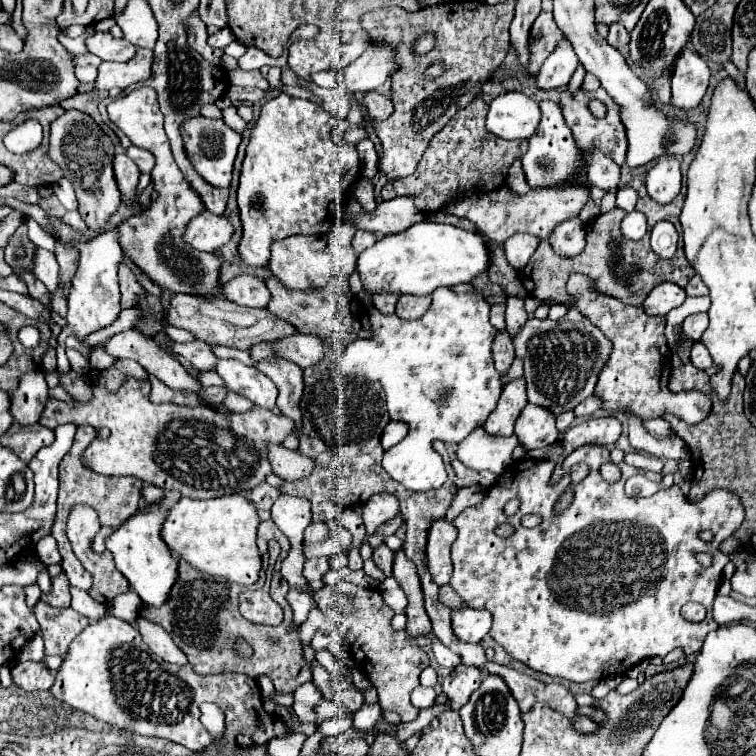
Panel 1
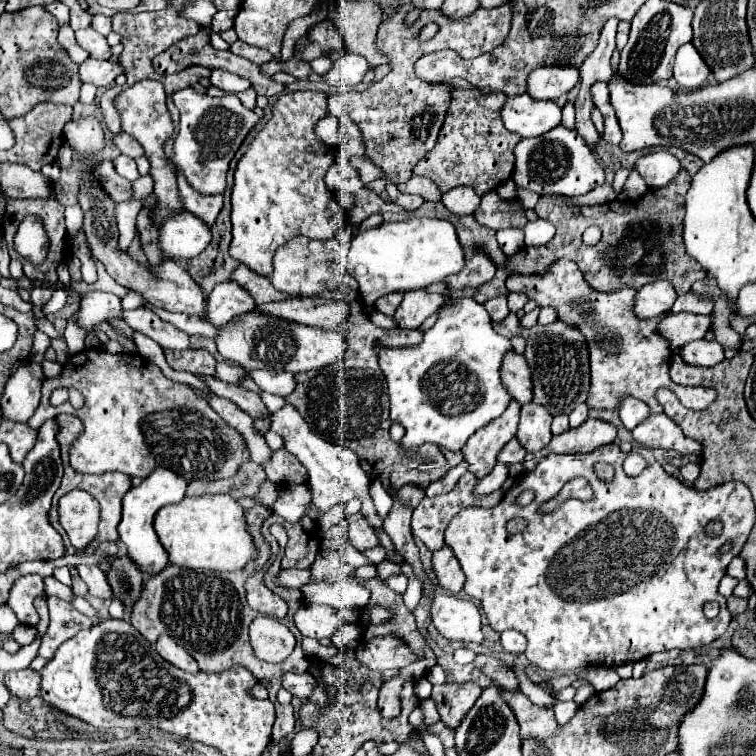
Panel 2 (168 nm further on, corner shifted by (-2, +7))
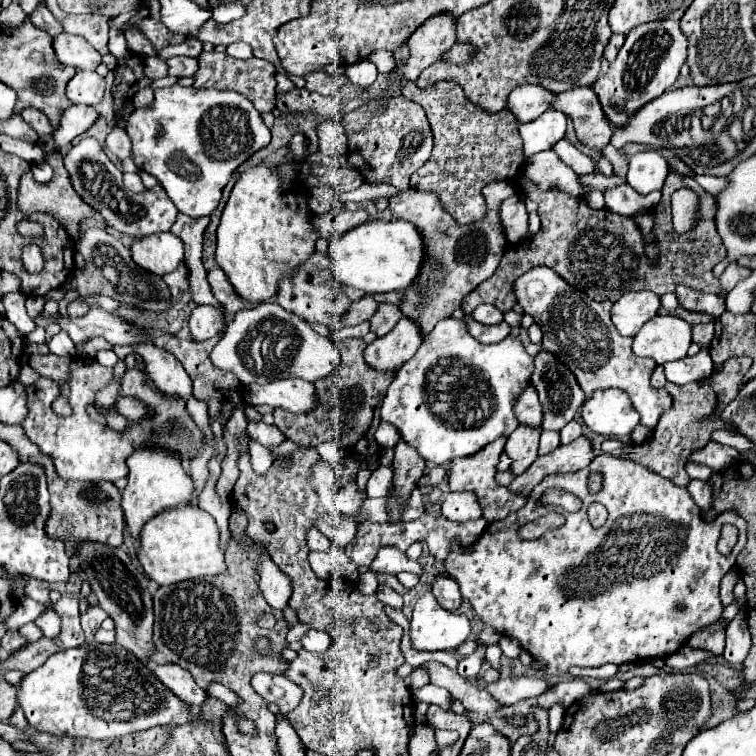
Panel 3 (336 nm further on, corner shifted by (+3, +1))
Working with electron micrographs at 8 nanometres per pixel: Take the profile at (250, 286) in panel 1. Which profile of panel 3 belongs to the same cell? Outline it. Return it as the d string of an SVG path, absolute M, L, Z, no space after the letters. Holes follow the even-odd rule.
M198 306L192 310L188 328L194 342L204 342L218 334L218 326L222 326L222 310L214 310L212 306Z

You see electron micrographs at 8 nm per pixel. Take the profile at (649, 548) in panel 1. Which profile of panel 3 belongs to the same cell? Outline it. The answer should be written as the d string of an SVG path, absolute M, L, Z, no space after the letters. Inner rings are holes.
M612 454L596 456L584 470L574 474L544 478L538 488L532 490L528 504L504 518L486 526L486 534L468 552L462 546L454 546L446 558L448 576L460 584L462 598L466 598L482 622L490 624L504 636L512 636L520 646L532 654L534 660L546 662L548 676L562 676L570 666L602 666L624 664L646 658L666 658L678 652L686 640L702 626L714 624L722 614L722 602L718 586L722 576L736 564L736 556L746 544L746 522L734 512L716 516L714 522L704 522L694 498L686 488L672 484L662 476L650 474L636 462L622 462ZM592 472L602 474L602 490L592 494L588 490L588 476ZM560 488L572 492L582 500L582 508L574 514L564 512L560 506L554 510L564 514L566 524L558 530L546 532L538 540L524 540L518 536L518 528L548 512L546 506L538 508L538 500L544 490ZM592 502L600 502L608 508L608 520L604 528L594 530L588 522L586 508ZM734 524L738 528L738 542L730 556L722 556L716 548L720 528Z

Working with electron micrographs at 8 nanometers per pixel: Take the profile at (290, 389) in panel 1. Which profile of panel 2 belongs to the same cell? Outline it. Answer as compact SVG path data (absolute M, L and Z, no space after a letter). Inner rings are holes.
M287 404L285 408L281 408L279 412L273 414L271 430L277 432L285 440L285 448L291 454L295 454L299 458L299 462L309 470L309 488L313 490L313 508L319 514L325 514L331 506L341 504L343 500L351 500L351 498L361 498L361 502L371 500L369 498L369 478L365 476L363 468L359 466L355 452L351 452L349 448L339 448L339 446L329 444L323 438L315 436L293 404Z

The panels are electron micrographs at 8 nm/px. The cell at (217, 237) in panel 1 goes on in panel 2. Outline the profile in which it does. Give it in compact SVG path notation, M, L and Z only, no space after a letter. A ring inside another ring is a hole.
M181 212L167 220L159 230L159 244L163 258L183 260L201 254L211 242L211 226L193 216L191 212Z

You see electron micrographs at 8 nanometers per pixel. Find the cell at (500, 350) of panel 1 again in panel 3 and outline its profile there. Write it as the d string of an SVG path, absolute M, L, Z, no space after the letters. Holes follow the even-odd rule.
M528 386L522 398L518 398L518 402L514 404L514 412L518 414L520 424L530 428L542 428L542 404L532 386Z

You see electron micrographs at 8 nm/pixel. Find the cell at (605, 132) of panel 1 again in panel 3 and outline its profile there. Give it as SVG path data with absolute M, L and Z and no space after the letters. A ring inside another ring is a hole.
M590 86L554 96L552 108L570 116L580 144L600 152L610 142L614 130L606 126L606 118L602 118L602 108L598 106L598 96Z

